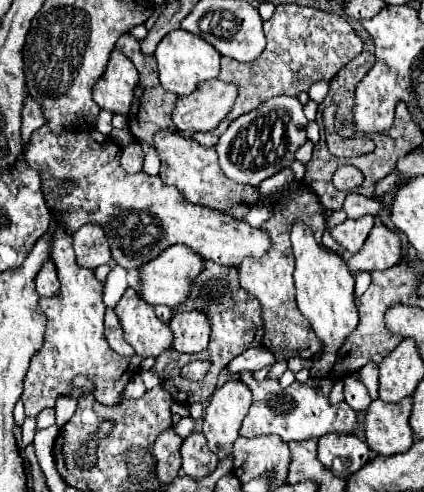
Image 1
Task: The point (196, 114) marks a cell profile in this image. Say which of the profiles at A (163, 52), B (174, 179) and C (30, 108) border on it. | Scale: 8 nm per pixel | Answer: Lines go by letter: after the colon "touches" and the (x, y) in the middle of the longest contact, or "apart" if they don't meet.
A: touches (196, 85)
B: touches (183, 133)
C: apart

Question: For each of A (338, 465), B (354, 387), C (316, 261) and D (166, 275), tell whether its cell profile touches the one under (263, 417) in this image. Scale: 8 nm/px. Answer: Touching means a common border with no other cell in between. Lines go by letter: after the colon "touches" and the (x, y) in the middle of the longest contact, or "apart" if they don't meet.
A: touches (336, 431)
B: touches (349, 406)
C: touches (320, 377)
D: apart

